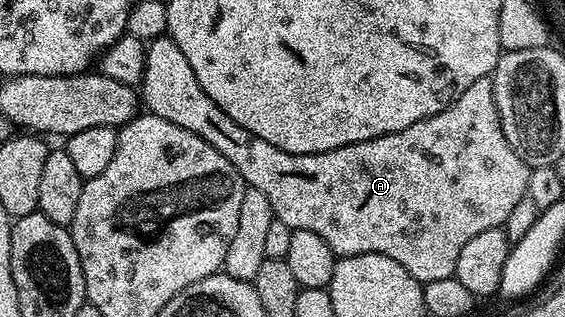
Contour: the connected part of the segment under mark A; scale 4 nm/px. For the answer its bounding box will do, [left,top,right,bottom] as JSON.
[139,36,531,284]

